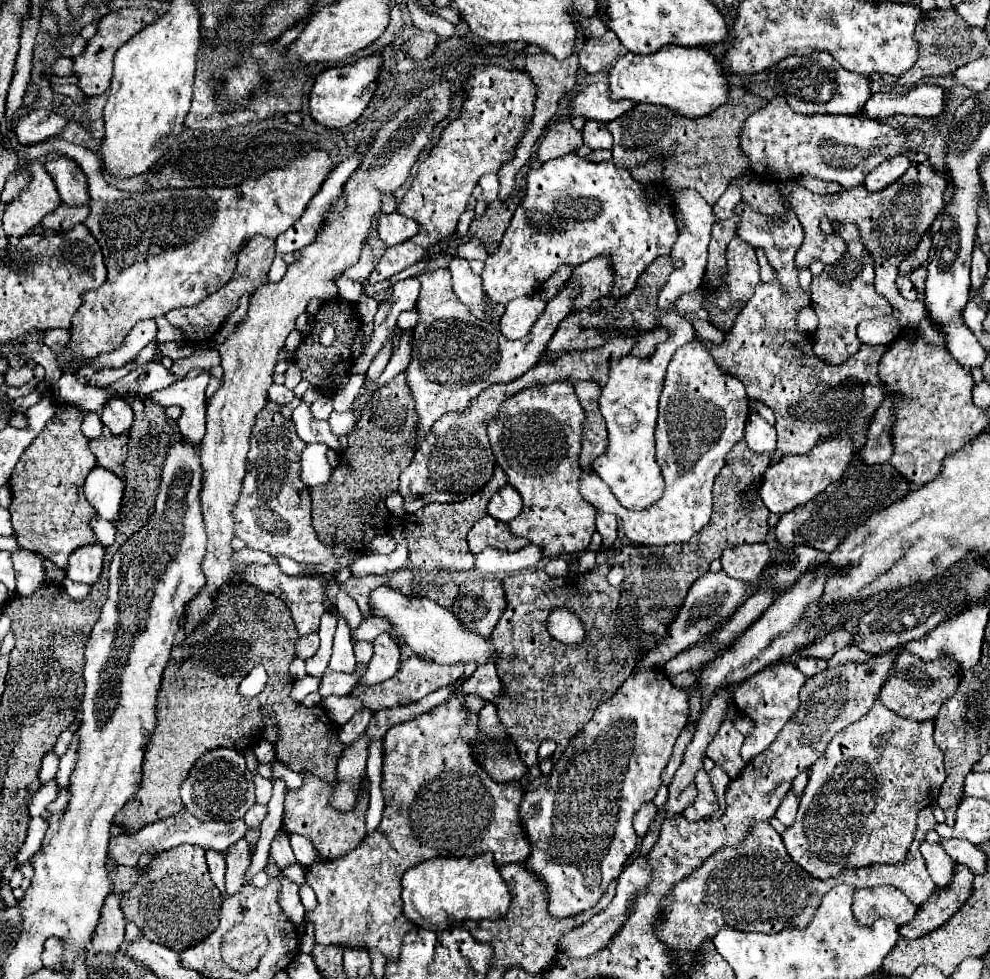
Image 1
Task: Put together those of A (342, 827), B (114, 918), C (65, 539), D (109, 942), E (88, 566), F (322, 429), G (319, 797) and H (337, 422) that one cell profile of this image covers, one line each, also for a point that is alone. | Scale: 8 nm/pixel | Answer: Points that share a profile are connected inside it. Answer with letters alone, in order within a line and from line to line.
A G
B D
C
E
F
H

